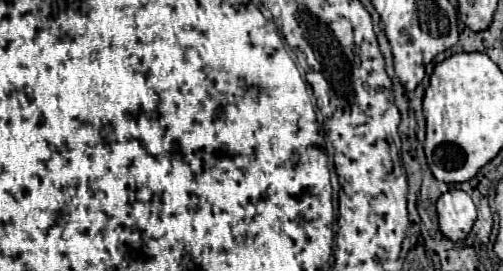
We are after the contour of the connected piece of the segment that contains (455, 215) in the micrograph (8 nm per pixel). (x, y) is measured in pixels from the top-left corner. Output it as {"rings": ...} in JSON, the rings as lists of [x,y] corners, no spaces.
{"rings":[[[449,190],[437,200],[437,214],[439,214],[439,228],[441,232],[453,240],[465,240],[473,228],[477,218],[477,208],[473,200],[461,190]]]}

